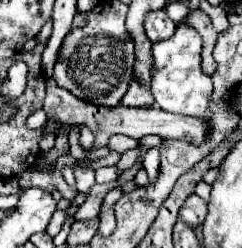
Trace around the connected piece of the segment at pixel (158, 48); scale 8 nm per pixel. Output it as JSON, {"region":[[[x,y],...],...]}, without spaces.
{"region":[[[178,25],[172,39],[152,45],[152,55],[154,55],[152,95],[160,109],[192,117],[202,117],[204,111],[208,109],[212,95],[212,79],[202,71],[200,47],[202,47],[200,35],[184,25]]]}

